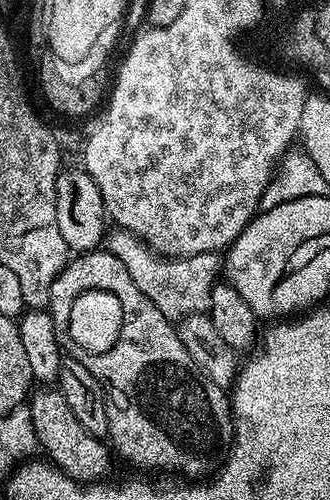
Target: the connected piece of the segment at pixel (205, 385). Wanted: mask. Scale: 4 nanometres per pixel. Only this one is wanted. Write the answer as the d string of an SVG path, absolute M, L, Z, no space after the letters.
M106 250L76 255L51 284L49 311L64 353L101 382L108 403L107 436L118 455L120 452L133 467L144 468L144 473L176 472L176 477L191 482L210 477L220 467L235 435L228 393L189 358L176 325L141 294L120 259Z

